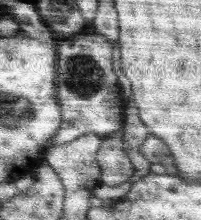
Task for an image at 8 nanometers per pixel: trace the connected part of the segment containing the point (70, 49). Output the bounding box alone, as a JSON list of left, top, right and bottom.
[43,32,121,153]

